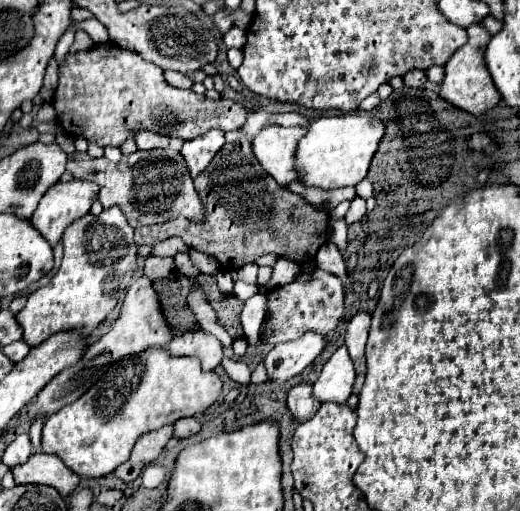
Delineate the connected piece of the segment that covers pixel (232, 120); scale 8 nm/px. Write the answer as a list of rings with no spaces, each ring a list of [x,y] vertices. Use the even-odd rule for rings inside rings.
[[[112,43],[68,53],[60,61],[58,87],[52,105],[66,133],[96,141],[100,147],[118,147],[126,137],[134,137],[140,127],[188,141],[214,127],[222,131],[240,129],[248,115],[254,113],[254,109],[248,109],[232,99],[214,101],[188,89],[174,89],[164,81],[158,65]]]

